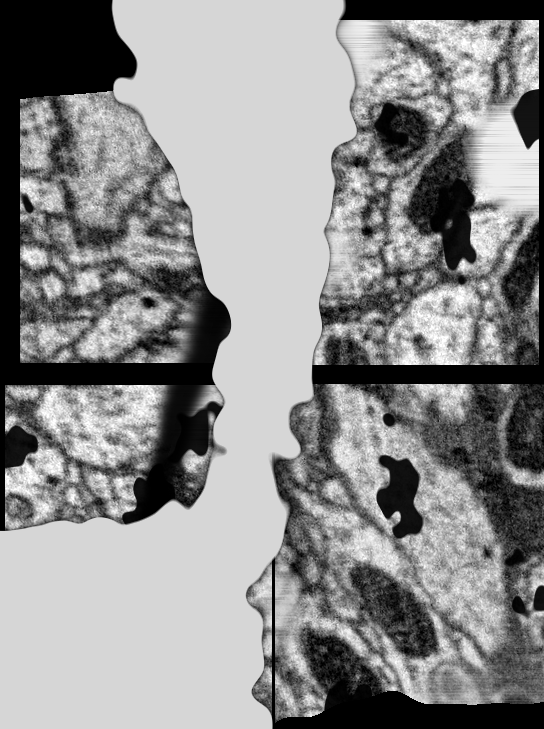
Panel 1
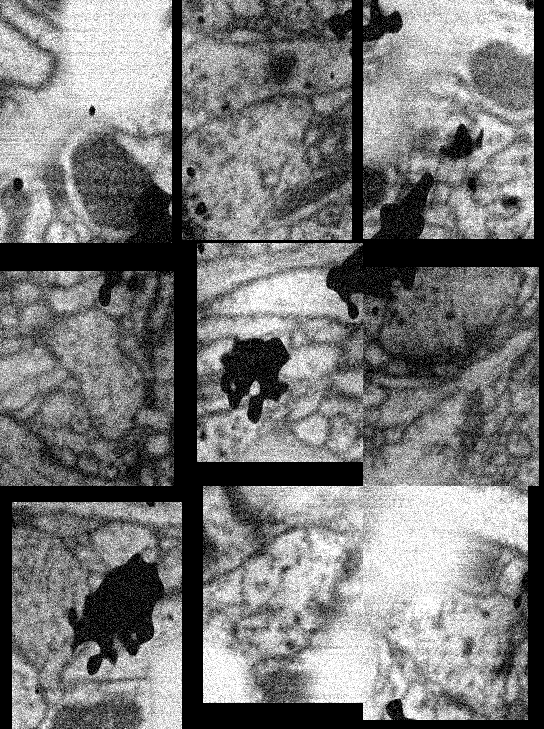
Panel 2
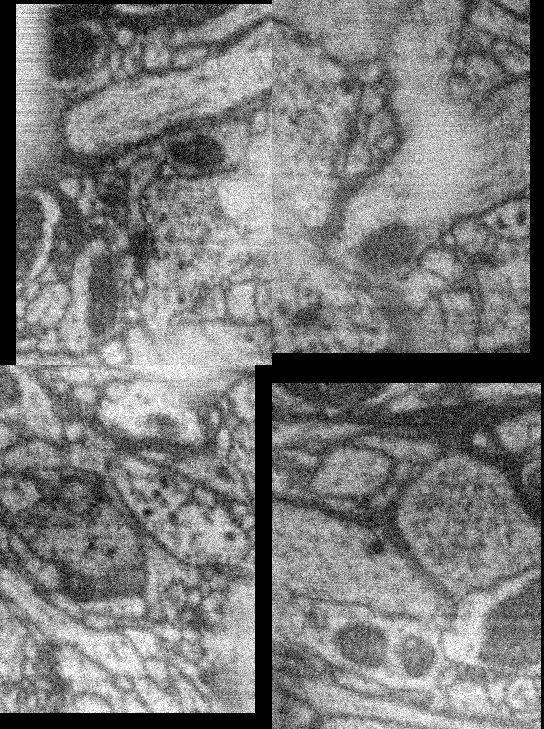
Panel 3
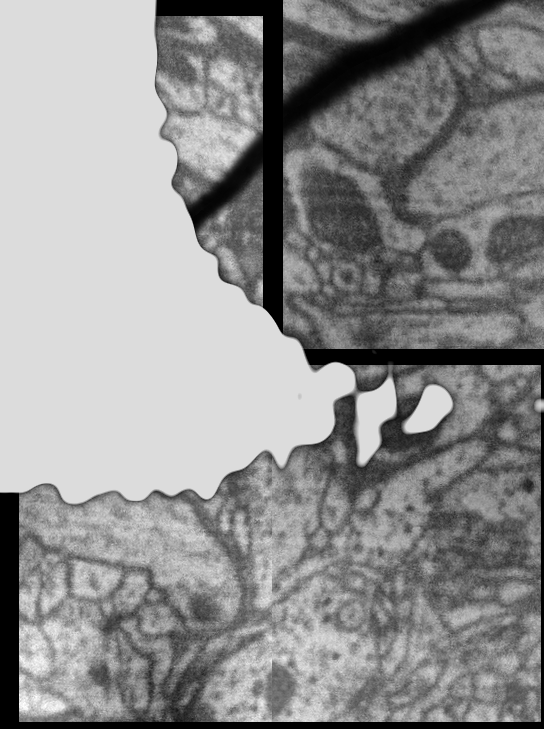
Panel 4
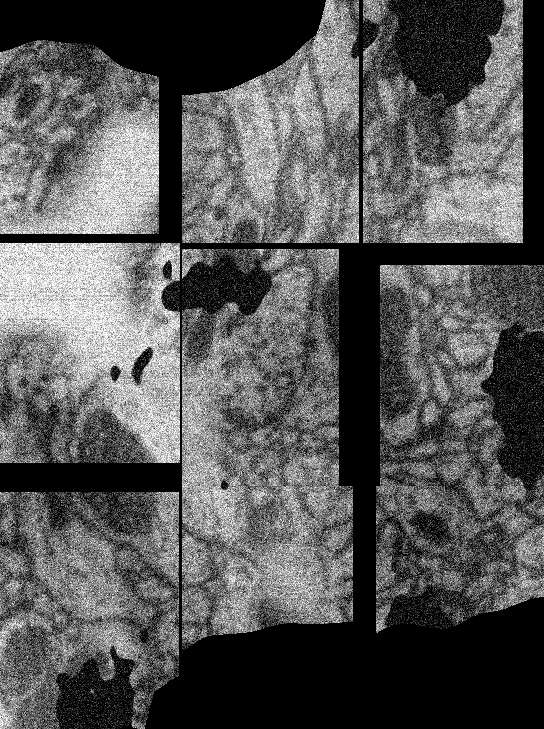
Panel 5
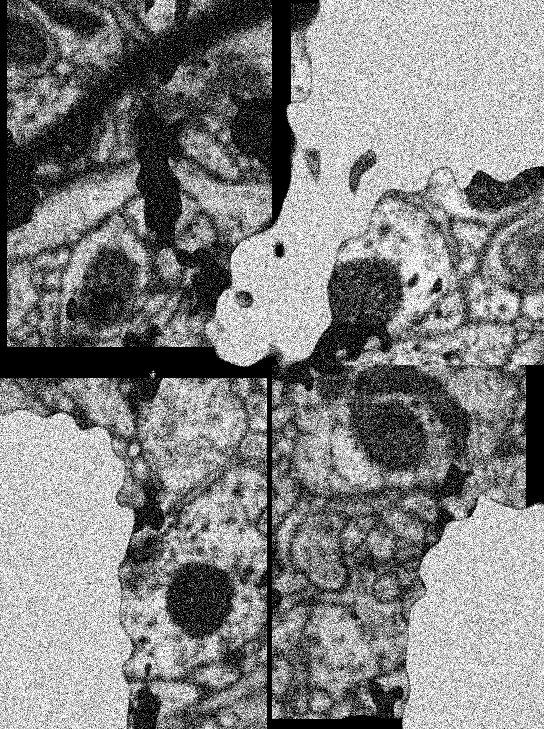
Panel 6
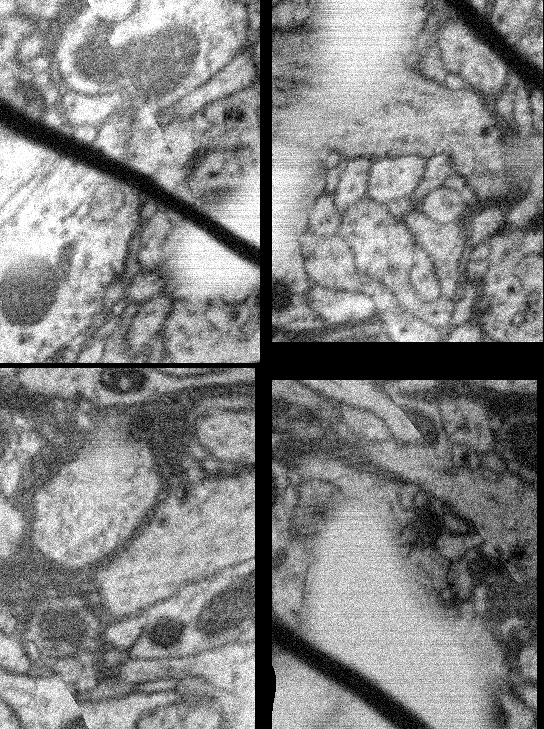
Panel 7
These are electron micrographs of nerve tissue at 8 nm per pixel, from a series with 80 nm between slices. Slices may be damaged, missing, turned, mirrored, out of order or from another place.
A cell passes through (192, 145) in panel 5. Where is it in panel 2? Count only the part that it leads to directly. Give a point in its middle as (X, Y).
(345, 440)

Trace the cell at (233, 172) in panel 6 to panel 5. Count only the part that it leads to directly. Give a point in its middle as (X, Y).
(468, 348)

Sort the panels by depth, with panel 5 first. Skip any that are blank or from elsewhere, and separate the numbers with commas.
5, 2, 3, 4, 7, 6, 1

